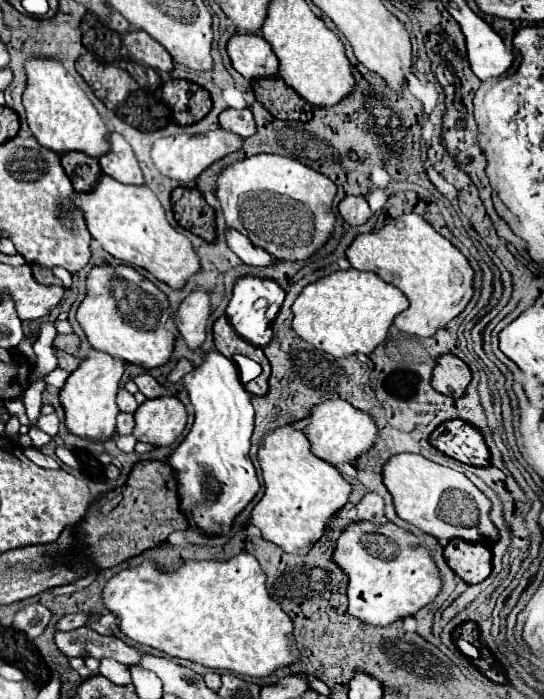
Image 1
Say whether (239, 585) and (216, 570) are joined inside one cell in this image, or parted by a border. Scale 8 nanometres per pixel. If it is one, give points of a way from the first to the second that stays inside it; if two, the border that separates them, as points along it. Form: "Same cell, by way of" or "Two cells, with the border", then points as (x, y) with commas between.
Same cell, by way of (235, 587)

